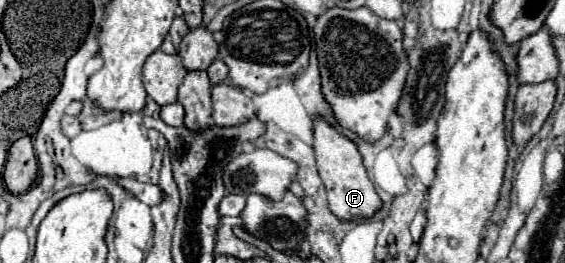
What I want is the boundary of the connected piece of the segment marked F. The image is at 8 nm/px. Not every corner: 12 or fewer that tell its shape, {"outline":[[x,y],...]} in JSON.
{"outline":[[315,119],[317,169],[339,221],[371,219],[381,199],[355,143]]}

